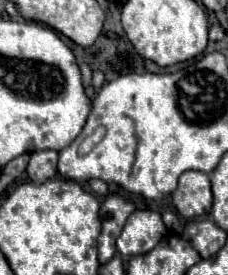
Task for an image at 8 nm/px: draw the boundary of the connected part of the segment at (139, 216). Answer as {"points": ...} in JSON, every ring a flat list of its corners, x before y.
{"points":[[134,210,122,234,116,240,116,248,122,256,136,256,150,252,160,238,167,235,167,228,162,222,162,216,154,210]]}

